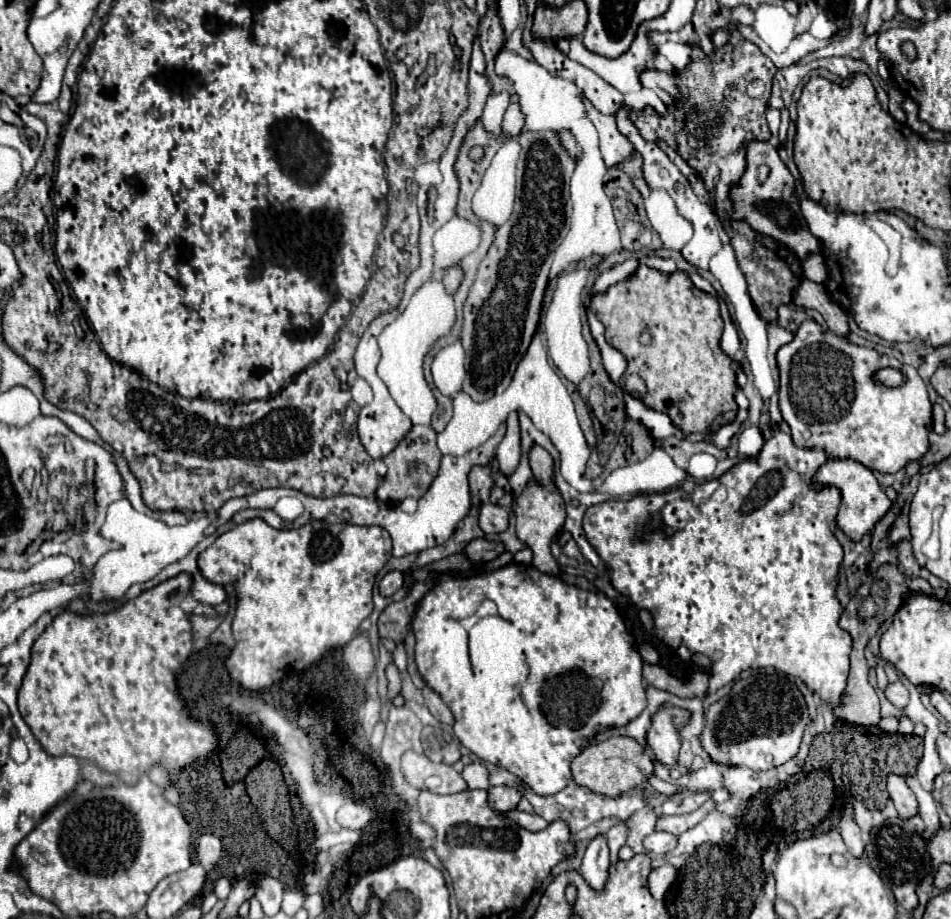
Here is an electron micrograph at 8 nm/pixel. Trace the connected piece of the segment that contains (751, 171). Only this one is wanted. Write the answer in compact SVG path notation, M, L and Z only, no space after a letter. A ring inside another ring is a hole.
M751 142L747 146L747 170L745 176L741 178L741 184L737 184L731 190L731 196L735 204L733 216L737 216L737 220L749 220L753 230L789 246L801 260L805 260L813 252L817 254L821 252L821 242L809 232L807 222L799 208L799 198L795 198L795 180L789 168L779 158L775 146L771 146L771 142ZM761 164L769 168L769 176L763 182L759 182L757 172Z

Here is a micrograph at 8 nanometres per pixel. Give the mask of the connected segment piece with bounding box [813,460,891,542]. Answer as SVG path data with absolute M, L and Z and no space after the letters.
M829 460L813 476L813 486L815 490L821 490L825 486L839 490L841 506L837 512L837 526L853 542L859 542L867 532L871 532L875 522L879 522L885 516L885 512L891 508L891 500L879 488L875 476L863 464L857 464L855 460Z

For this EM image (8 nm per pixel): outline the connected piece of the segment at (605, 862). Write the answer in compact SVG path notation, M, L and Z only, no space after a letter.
M603 834L595 836L583 856L583 864L581 864L581 876L585 878L585 882L589 884L589 888L593 888L595 892L601 892L605 888L607 876L609 876L609 848L607 848L607 840Z

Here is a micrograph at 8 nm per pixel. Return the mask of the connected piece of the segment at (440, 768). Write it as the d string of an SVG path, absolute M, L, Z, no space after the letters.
M405 752L401 758L401 772L405 780L419 790L437 794L457 794L467 790L465 780L453 770L453 766L435 764L425 754Z

